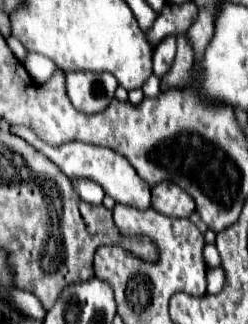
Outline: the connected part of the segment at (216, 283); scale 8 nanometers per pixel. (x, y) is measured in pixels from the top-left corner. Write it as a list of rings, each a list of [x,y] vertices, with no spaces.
[[[221,267],[207,271],[207,293],[219,293],[225,283],[225,273]]]

